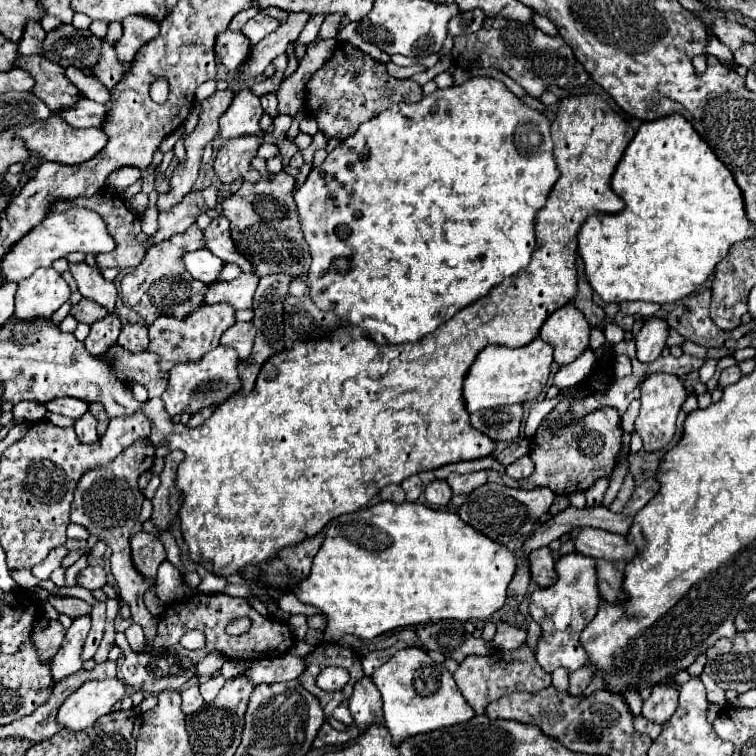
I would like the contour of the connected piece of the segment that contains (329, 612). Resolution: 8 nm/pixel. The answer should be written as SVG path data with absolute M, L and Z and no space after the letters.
M382 501L382 503L374 505L374 507L368 507L368 509L362 509L362 511L356 511L356 513L340 515L338 519L334 519L326 527L326 541L324 541L324 545L320 547L320 551L314 557L310 577L304 579L292 593L302 603L308 603L308 605L314 605L314 607L322 609L322 613L328 619L328 627L324 631L324 641L326 643L336 643L344 633L352 633L352 635L356 635L360 639L374 639L374 637L378 637L382 633L388 633L392 629L398 629L398 627L430 623L430 621L440 621L440 619L458 619L458 621L488 619L504 603L506 589L508 589L508 583L510 583L514 571L516 571L516 555L508 547L488 539L486 535L482 535L476 529L472 529L470 525L466 525L456 513L442 511L442 509L432 509L432 507L426 507L422 503L384 503Z

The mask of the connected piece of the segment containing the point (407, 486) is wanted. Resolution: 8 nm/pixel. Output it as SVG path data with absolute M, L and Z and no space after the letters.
M412 475L408 479L404 479L402 483L402 489L406 491L406 501L416 501L422 493L422 481L418 475Z

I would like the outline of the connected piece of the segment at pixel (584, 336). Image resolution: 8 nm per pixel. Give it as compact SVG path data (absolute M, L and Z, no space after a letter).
M572 303L560 307L546 319L540 337L554 345L554 361L560 367L590 349L590 325Z

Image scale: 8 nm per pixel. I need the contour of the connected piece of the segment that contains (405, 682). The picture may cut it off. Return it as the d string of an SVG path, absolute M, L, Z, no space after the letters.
M402 649L398 651L388 663L384 663L380 669L374 671L372 675L374 685L378 687L378 691L382 693L382 711L384 711L384 725L390 729L392 741L398 745L402 739L416 735L416 733L426 733L426 731L434 731L440 729L444 725L456 725L456 723L464 723L468 719L472 719L476 713L472 711L472 707L468 705L468 701L462 697L462 693L458 691L452 673L442 665L436 663L434 659L428 657L428 653L420 651L420 649Z

